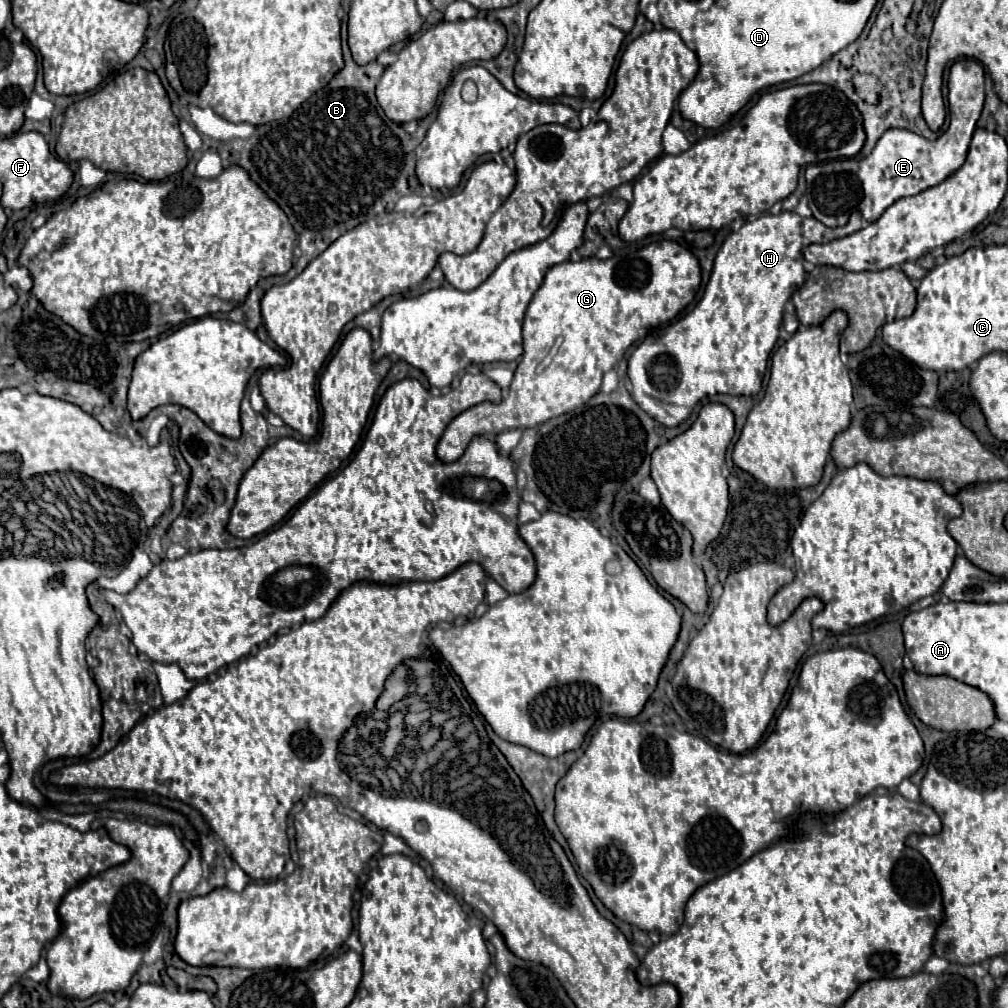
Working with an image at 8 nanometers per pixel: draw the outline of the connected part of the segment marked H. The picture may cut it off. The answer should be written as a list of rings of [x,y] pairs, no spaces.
[[[781,211],[779,215],[761,215],[755,221],[745,223],[739,231],[731,233],[715,257],[711,279],[705,287],[703,299],[691,313],[647,335],[629,357],[627,375],[631,379],[631,395],[643,411],[655,421],[675,427],[683,423],[699,399],[715,393],[729,395],[757,395],[771,351],[779,337],[783,305],[791,299],[793,291],[805,281],[803,249],[811,243],[827,243],[831,239],[847,237],[861,229],[861,213],[855,211],[845,227],[825,227],[815,217],[803,219],[793,211]]]

